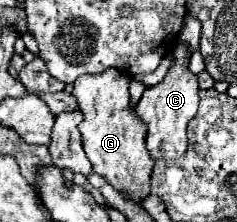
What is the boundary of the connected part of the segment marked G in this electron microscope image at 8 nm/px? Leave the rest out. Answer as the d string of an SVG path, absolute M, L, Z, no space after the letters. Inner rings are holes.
M113 69L101 75L83 75L77 79L73 95L77 97L81 113L85 115L79 131L83 149L93 163L93 171L105 177L105 181L123 193L129 201L145 201L149 197L151 171L155 161L145 147L147 127L129 107L129 77Z

